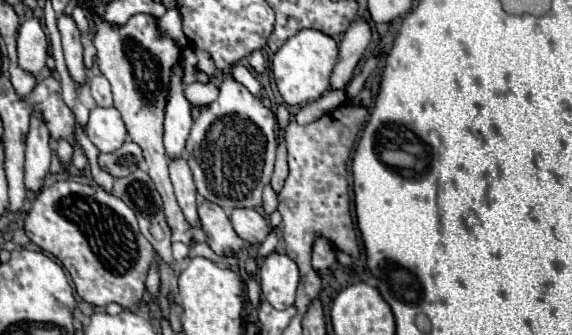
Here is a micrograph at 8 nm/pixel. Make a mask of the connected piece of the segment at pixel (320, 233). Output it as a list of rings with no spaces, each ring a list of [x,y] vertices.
[[[348,101],[308,125],[298,125],[294,117],[290,117],[290,125],[286,127],[290,173],[278,193],[278,211],[282,215],[280,233],[286,243],[286,255],[298,265],[304,291],[310,299],[316,299],[320,293],[320,277],[310,265],[310,251],[316,237],[326,237],[336,249],[348,253],[352,259],[360,257],[350,215],[346,161],[366,117],[366,107]]]

